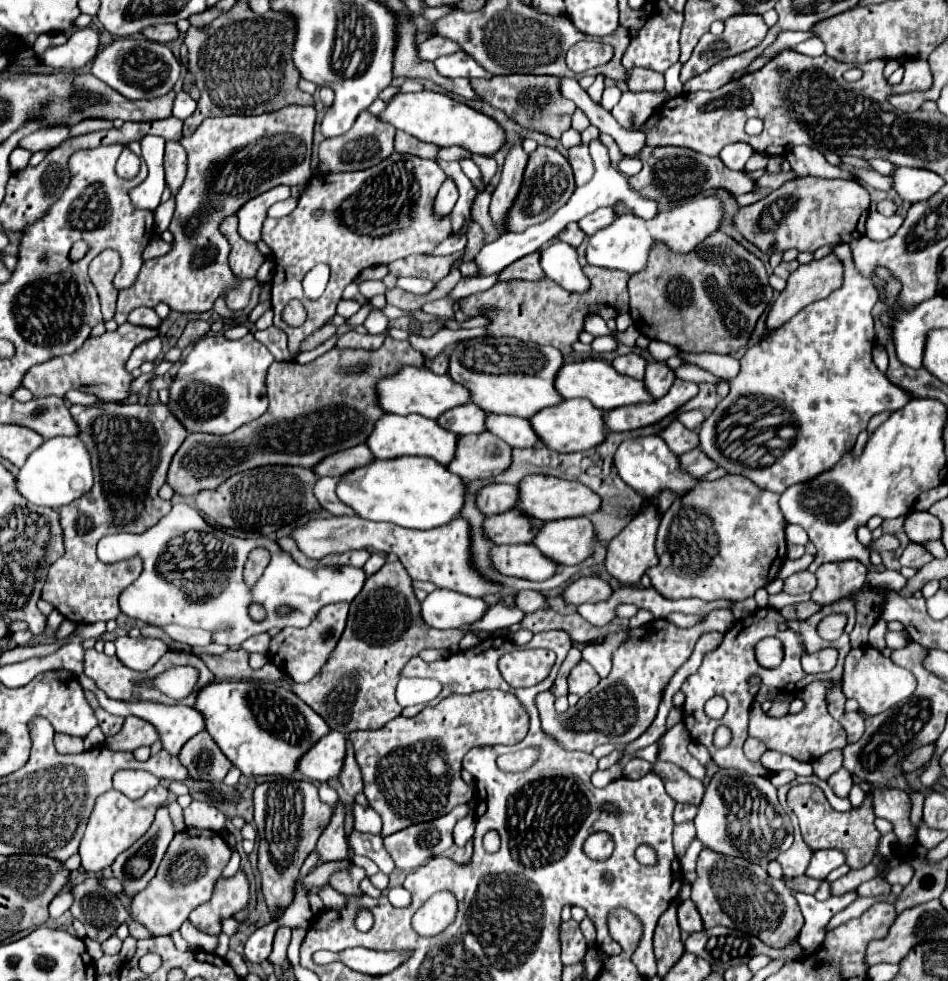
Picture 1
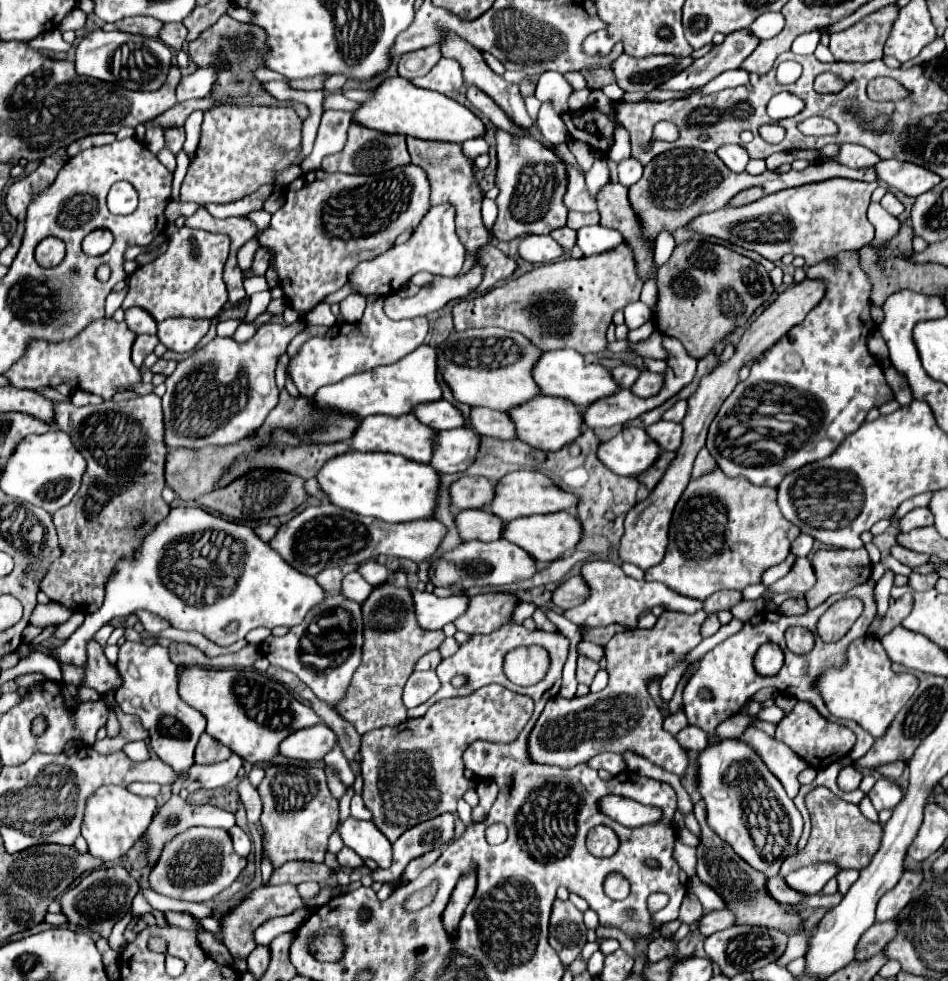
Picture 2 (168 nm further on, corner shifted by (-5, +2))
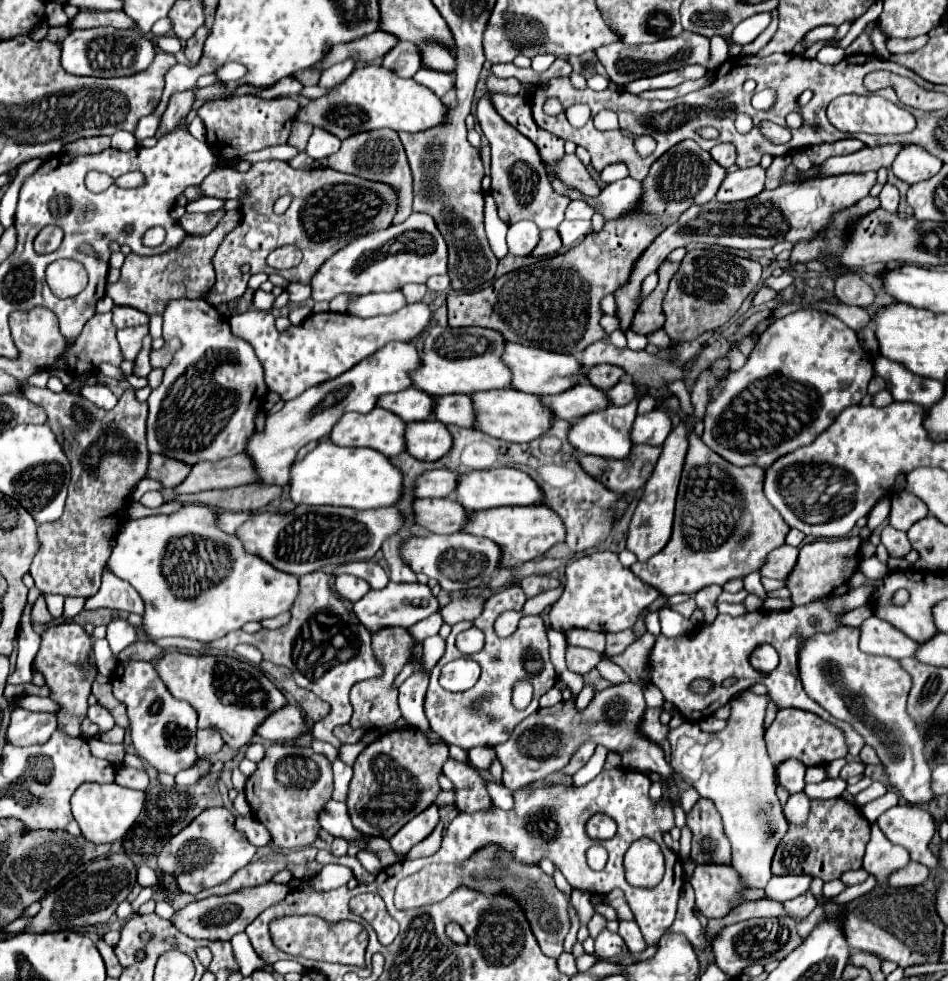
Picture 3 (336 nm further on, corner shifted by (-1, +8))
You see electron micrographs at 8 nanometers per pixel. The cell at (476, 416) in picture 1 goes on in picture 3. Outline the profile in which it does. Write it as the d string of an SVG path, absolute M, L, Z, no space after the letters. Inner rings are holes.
M408 387L398 393L382 395L376 401L376 407L382 407L404 421L424 421L432 415L432 397L416 391L416 387Z

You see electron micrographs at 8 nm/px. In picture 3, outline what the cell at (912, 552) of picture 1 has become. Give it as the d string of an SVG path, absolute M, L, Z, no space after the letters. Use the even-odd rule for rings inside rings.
M886 525L882 529L882 545L888 549L888 553L892 557L904 557L912 549L906 539L906 533L900 533L900 531L892 529L890 525Z

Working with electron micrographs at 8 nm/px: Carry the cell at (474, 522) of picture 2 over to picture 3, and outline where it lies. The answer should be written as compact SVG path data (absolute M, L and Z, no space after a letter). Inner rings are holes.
M416 499L414 505L414 523L426 527L432 533L456 533L464 529L468 513L454 499Z

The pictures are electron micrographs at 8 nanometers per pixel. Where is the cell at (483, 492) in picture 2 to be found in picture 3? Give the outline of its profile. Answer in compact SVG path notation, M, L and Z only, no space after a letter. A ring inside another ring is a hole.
M446 469L424 471L414 481L414 497L450 497L456 487L456 475Z

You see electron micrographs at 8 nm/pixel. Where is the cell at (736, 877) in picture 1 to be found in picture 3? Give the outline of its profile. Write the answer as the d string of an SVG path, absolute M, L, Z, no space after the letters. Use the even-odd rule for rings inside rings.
M700 799L686 815L692 831L692 859L696 863L728 863L730 841L724 835L720 813L710 799Z

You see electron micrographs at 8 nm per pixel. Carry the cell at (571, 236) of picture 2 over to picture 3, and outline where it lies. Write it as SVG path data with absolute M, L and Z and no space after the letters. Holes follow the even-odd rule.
M542 231L538 245L536 245L536 249L534 249L530 255L532 255L532 257L554 255L554 253L560 251L560 249L562 249L562 243L560 243L558 231Z

